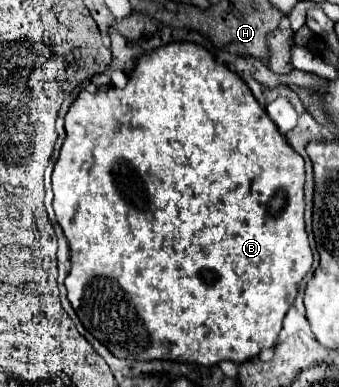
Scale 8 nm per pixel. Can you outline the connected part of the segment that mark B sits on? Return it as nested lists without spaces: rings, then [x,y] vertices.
[[[170,42],[166,46],[160,46],[152,52],[142,54],[132,72],[128,74],[128,84],[126,88],[116,88],[110,86],[106,90],[98,88],[96,92],[86,92],[82,90],[78,94],[78,98],[70,104],[68,114],[64,118],[64,128],[66,128],[66,140],[62,144],[58,162],[54,166],[52,172],[52,190],[54,190],[54,200],[52,200],[52,208],[56,212],[56,222],[62,226],[64,236],[68,238],[70,244],[70,274],[66,278],[66,290],[68,290],[68,300],[74,308],[74,312],[78,314],[80,322],[84,324],[84,328],[96,338],[100,340],[112,354],[116,354],[118,358],[134,358],[134,360],[176,360],[176,362],[194,362],[194,364],[204,364],[204,366],[214,366],[222,360],[232,360],[232,362],[246,362],[254,356],[260,354],[260,350],[264,348],[272,348],[276,344],[276,338],[282,330],[282,320],[288,312],[288,308],[292,306],[296,294],[298,294],[298,284],[302,282],[302,278],[308,274],[308,270],[312,268],[312,250],[308,246],[308,234],[304,228],[304,158],[286,142],[286,138],[280,134],[280,130],[276,128],[276,124],[272,122],[272,118],[268,116],[268,112],[264,110],[264,106],[254,98],[254,94],[250,92],[250,88],[246,86],[246,82],[230,68],[226,68],[224,64],[216,62],[216,58],[200,44],[196,42]]]

